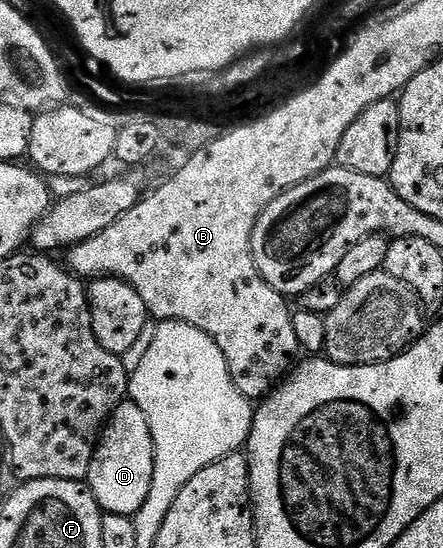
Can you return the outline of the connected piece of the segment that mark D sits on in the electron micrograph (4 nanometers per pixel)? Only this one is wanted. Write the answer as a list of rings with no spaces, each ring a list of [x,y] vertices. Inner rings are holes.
[[[131,401],[120,403],[101,433],[101,442],[97,444],[91,461],[87,486],[102,512],[133,517],[143,501],[147,501],[147,493],[151,493],[151,477],[154,473],[155,449],[151,425],[147,423],[147,417],[139,405]]]

